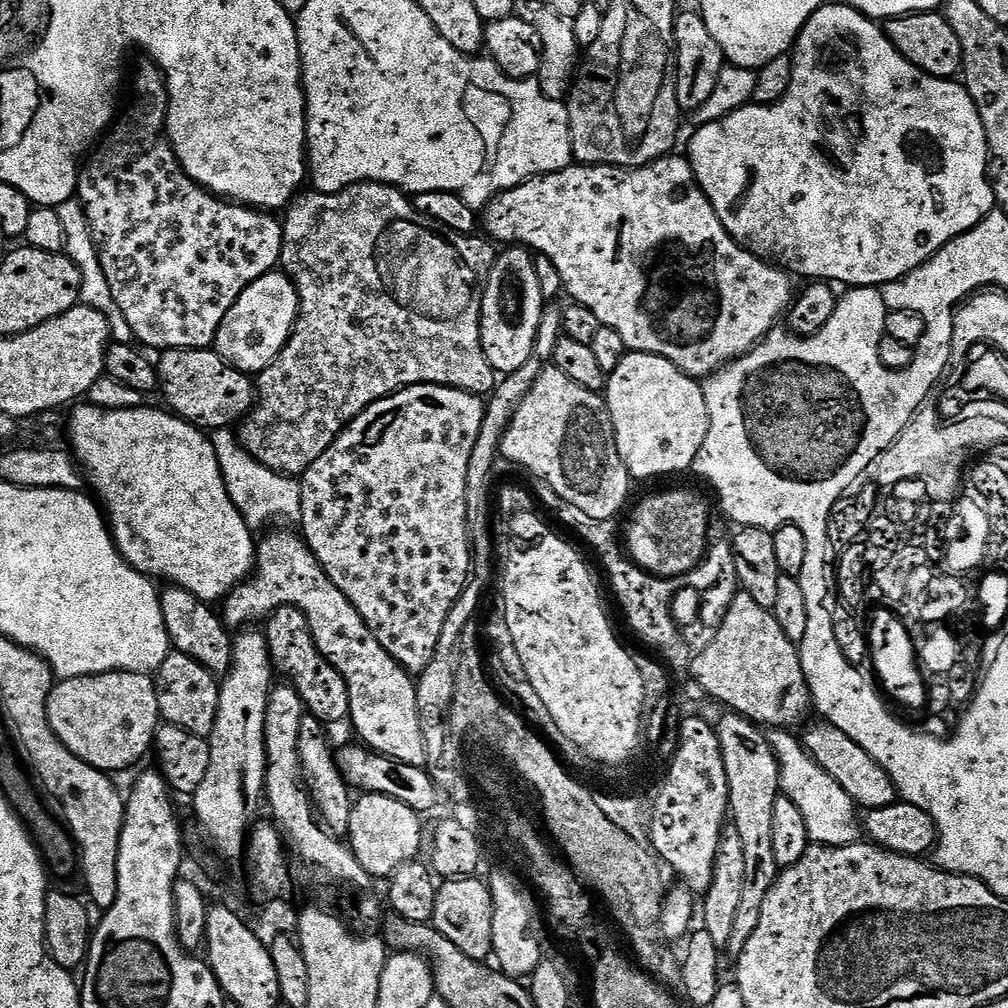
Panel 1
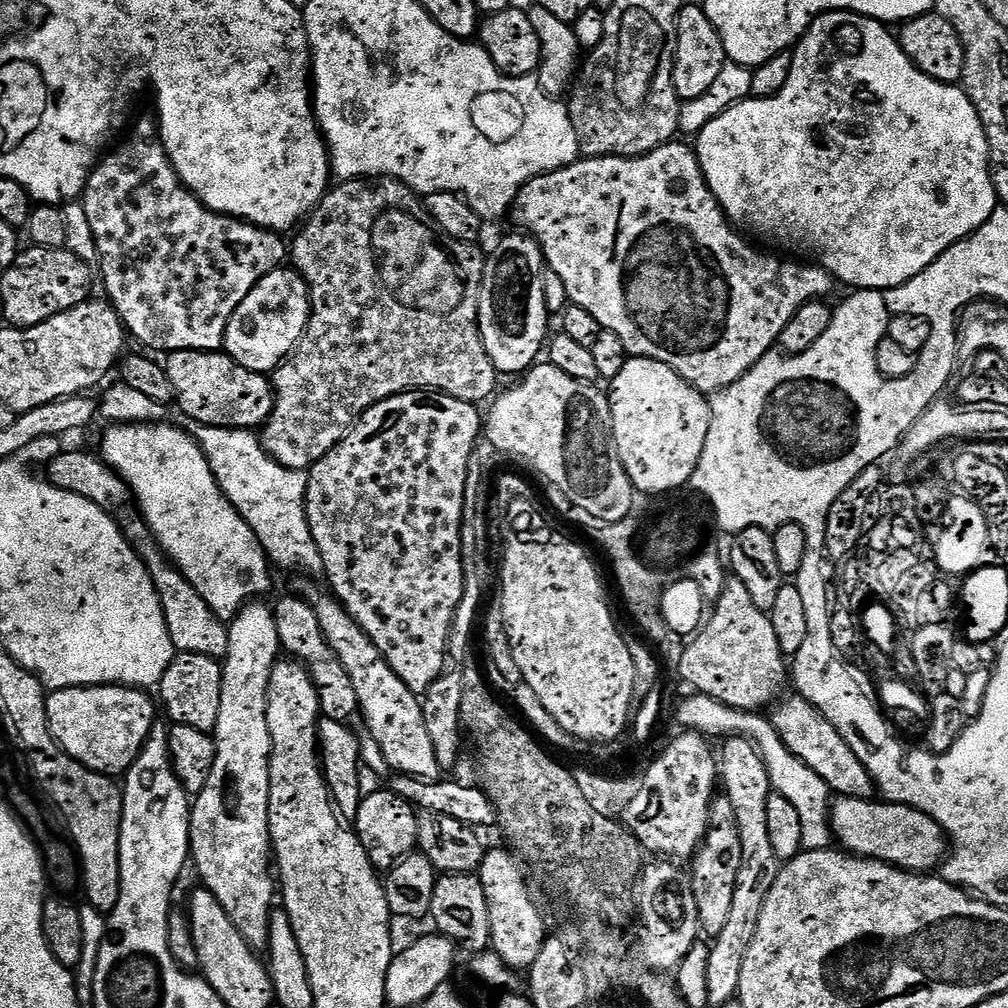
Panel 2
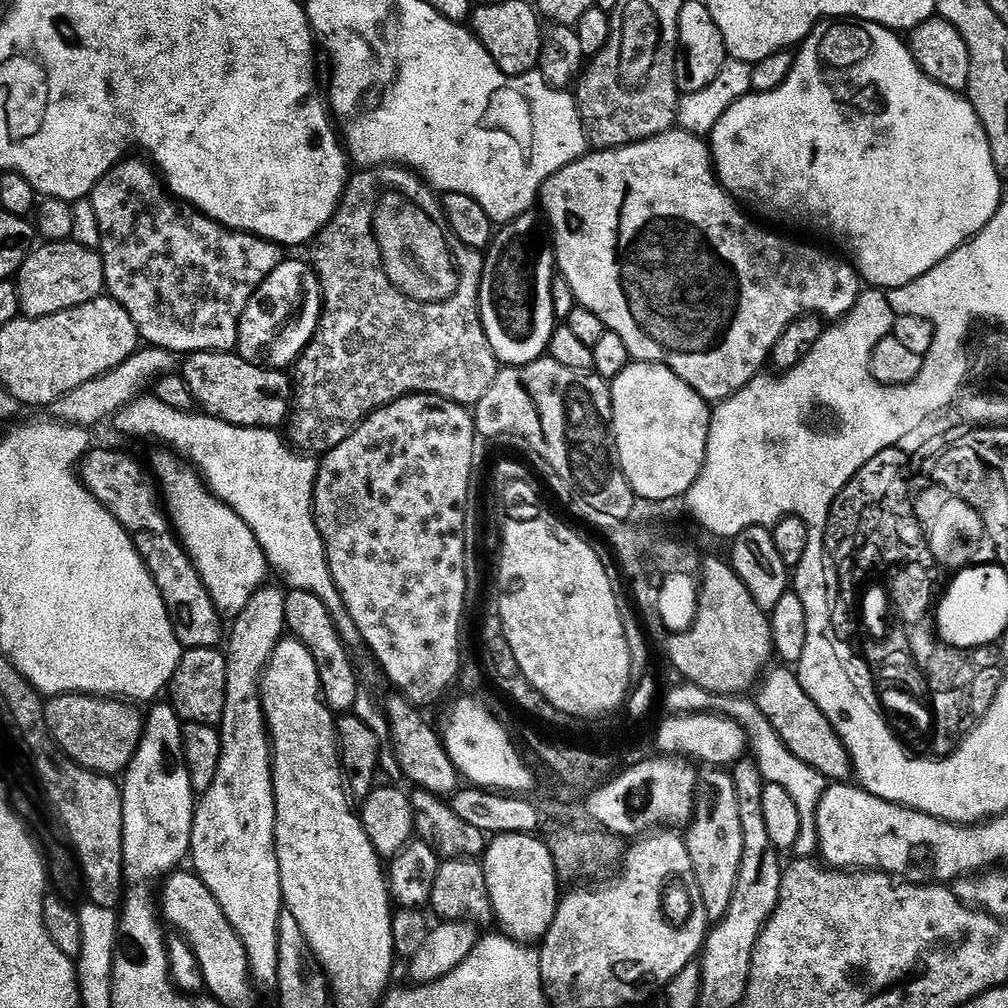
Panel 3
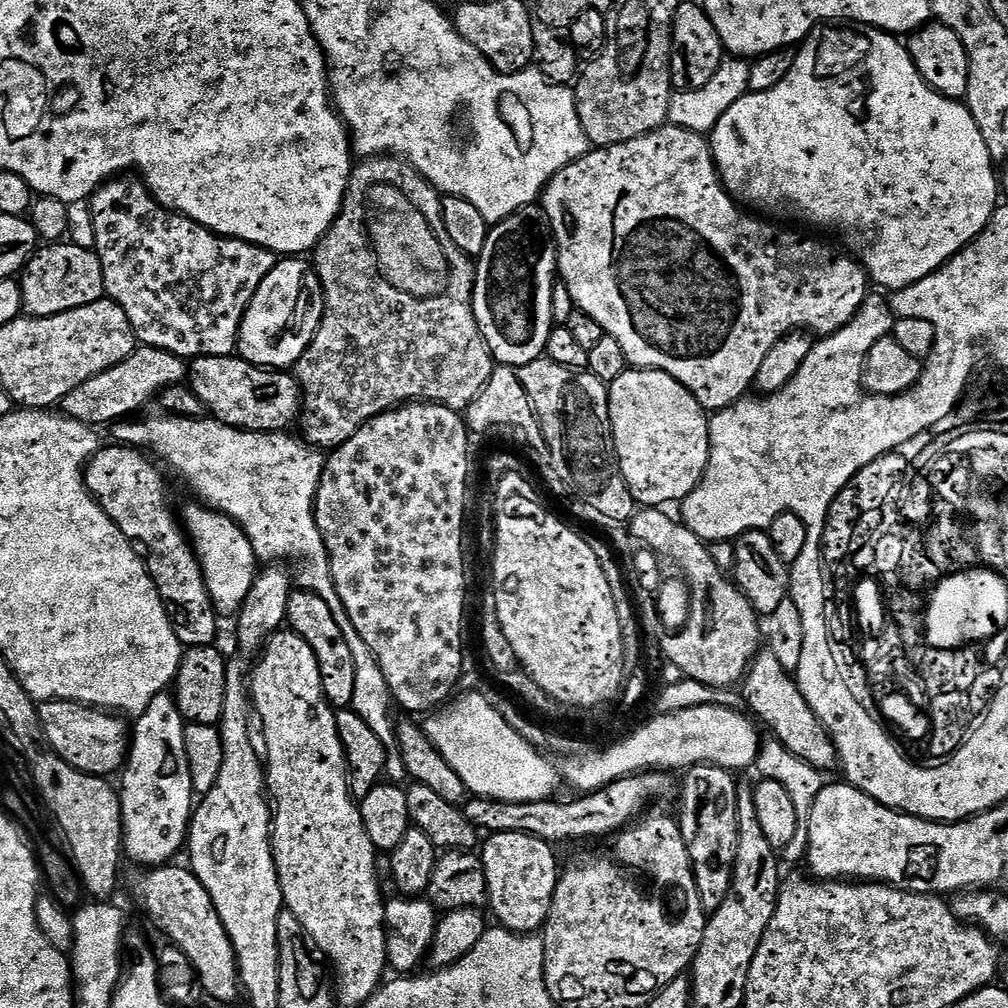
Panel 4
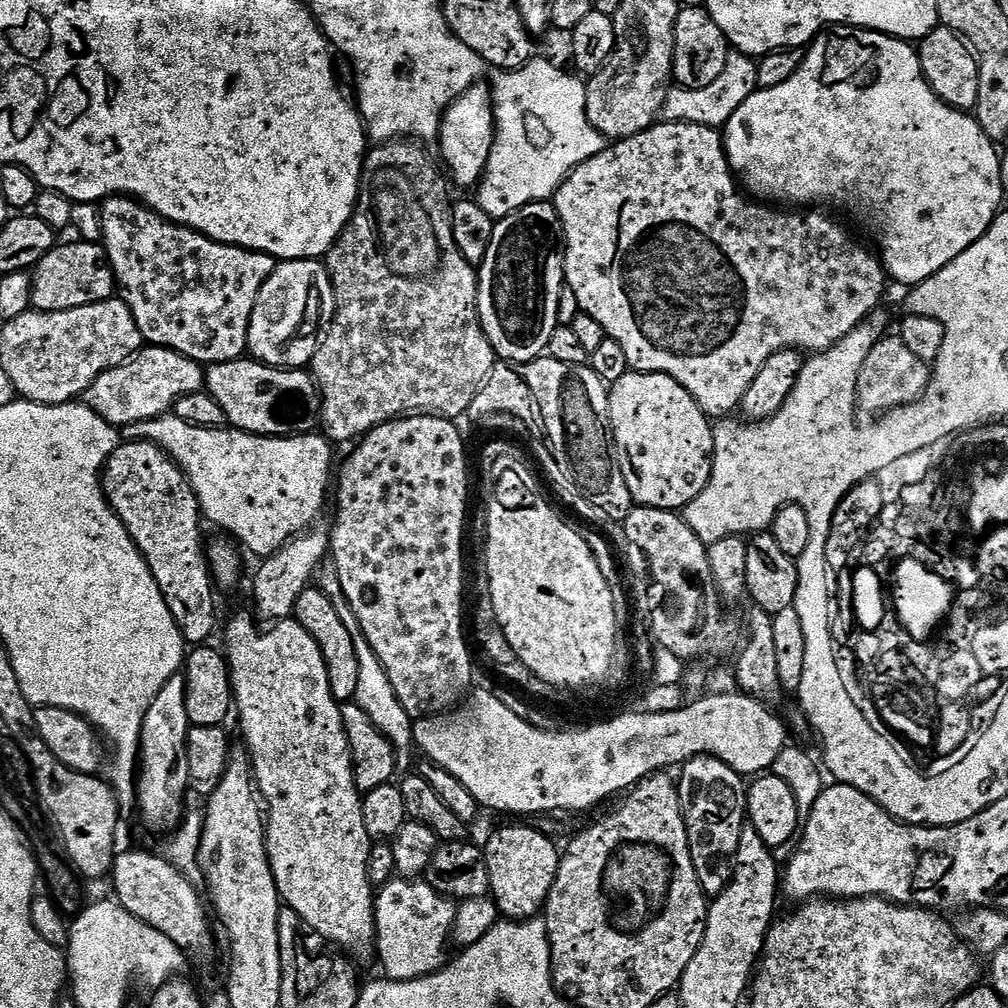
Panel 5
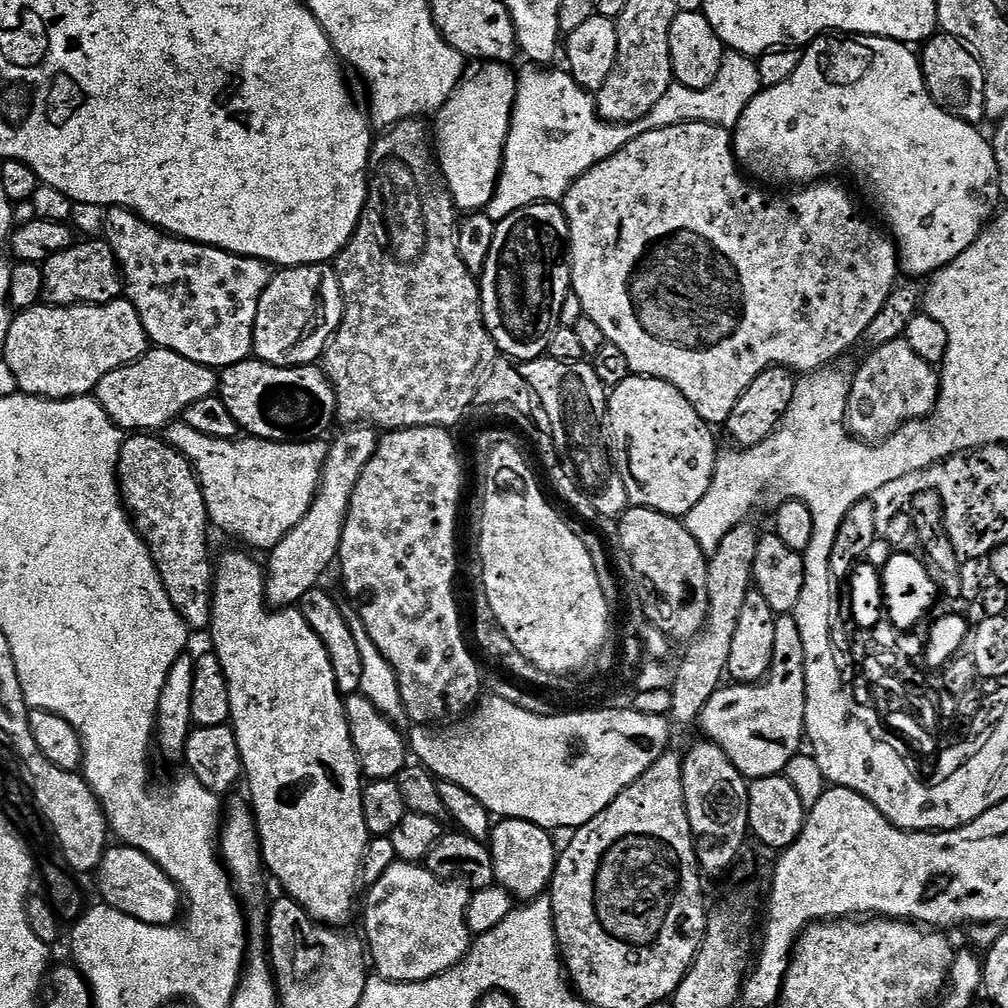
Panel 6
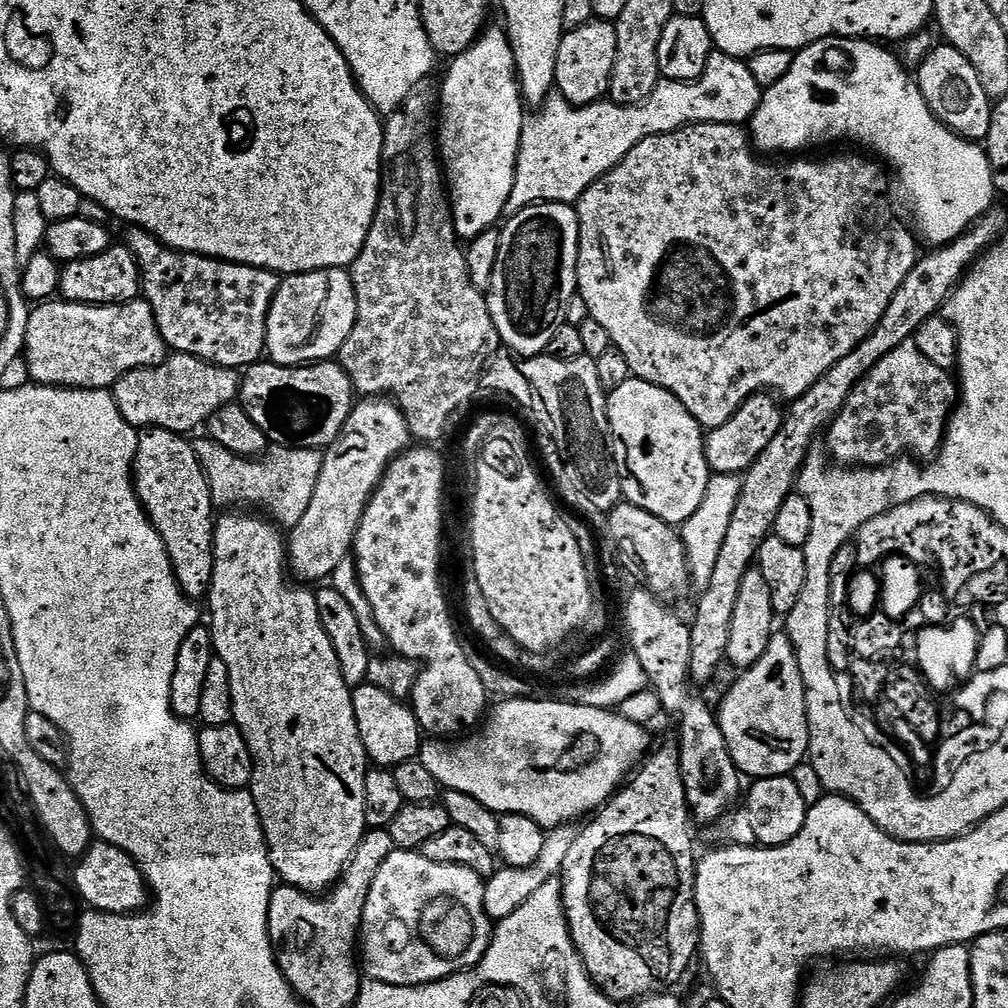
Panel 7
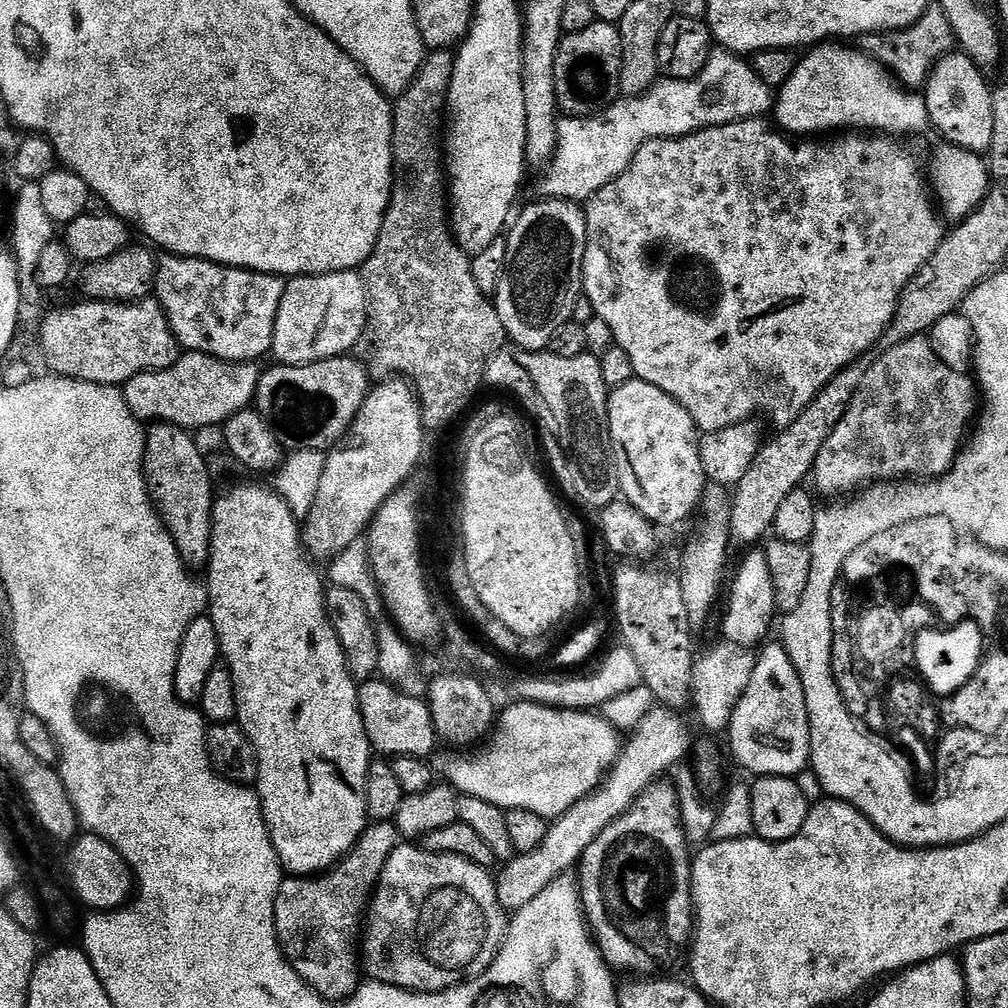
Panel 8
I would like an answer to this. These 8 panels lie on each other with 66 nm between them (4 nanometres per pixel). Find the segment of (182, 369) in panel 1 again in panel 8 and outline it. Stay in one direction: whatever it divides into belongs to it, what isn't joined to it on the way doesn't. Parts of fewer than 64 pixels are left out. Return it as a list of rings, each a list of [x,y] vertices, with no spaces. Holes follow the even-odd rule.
[[[352,356],[320,360],[317,364],[280,364],[260,373],[254,407],[272,424],[285,450],[327,453],[344,439],[370,391],[370,377]]]

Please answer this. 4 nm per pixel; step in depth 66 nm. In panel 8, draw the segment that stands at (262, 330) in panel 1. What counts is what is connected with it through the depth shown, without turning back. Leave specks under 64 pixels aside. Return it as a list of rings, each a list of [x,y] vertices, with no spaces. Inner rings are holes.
[[[359,271],[351,272],[327,272],[321,276],[297,276],[289,279],[284,286],[282,302],[278,306],[278,318],[274,322],[274,342],[272,343],[271,355],[277,356],[280,364],[317,364],[320,360],[343,357],[351,353],[357,342],[362,338],[364,328],[368,325],[368,287],[364,285],[364,277]]]

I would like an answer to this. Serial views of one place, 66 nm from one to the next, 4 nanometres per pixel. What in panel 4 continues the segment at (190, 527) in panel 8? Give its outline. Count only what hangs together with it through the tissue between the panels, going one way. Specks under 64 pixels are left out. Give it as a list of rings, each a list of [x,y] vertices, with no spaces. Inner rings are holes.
[[[115,442],[109,445],[109,448],[107,445],[95,452],[84,469],[89,492],[128,540],[137,545],[145,544],[156,555],[147,557],[148,572],[152,575],[154,586],[158,586],[158,594],[172,619],[174,634],[178,634],[180,643],[185,649],[215,645],[216,608],[204,581],[200,560],[192,551],[177,513],[176,516],[172,513],[165,469],[147,451]]]

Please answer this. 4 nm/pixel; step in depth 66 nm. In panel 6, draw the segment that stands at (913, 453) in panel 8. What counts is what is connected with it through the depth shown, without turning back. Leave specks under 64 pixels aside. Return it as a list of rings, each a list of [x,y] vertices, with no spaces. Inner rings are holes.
[[[902,338],[872,348],[869,353],[852,376],[846,423],[857,440],[875,446],[889,440],[903,424],[923,420],[935,412],[940,397],[940,373],[930,362],[918,358],[910,342]]]

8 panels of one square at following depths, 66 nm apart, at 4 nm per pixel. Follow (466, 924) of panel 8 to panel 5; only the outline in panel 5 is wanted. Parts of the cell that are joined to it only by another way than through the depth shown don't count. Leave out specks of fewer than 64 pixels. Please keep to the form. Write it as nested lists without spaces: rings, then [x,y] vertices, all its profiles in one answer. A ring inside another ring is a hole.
[[[395,878],[379,885],[374,899],[376,923],[375,955],[380,955],[383,975],[390,980],[417,980],[432,972],[439,972],[449,959],[448,944],[457,905],[443,896],[424,878]]]

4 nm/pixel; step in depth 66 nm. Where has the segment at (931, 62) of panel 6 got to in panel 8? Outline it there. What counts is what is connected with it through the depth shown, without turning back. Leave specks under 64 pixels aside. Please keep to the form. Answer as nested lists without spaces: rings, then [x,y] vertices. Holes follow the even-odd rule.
[[[953,50],[936,63],[922,89],[931,127],[937,128],[947,143],[977,154],[986,154],[993,141],[993,89],[984,81],[984,76],[969,56]]]

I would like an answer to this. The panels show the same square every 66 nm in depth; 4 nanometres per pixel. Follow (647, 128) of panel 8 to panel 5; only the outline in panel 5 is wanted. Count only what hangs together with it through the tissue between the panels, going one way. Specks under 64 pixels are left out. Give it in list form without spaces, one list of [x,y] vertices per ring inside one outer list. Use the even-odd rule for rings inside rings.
[[[729,51],[726,70],[722,70],[722,74],[718,74],[718,79],[710,82],[710,86],[702,90],[690,90],[679,86],[668,89],[663,119],[674,124],[701,124],[717,130],[723,129],[734,110],[738,110],[738,106],[742,106],[742,102],[746,102],[750,94],[758,91],[756,65],[757,61],[753,57],[745,56],[743,52]],[[533,58],[520,68],[497,71],[496,77],[490,80],[492,107],[496,114],[496,137],[478,185],[478,202],[492,220],[506,218],[527,204],[551,201],[568,173],[606,147],[606,137],[594,130],[586,114],[585,81],[569,72],[563,72],[548,60]]]

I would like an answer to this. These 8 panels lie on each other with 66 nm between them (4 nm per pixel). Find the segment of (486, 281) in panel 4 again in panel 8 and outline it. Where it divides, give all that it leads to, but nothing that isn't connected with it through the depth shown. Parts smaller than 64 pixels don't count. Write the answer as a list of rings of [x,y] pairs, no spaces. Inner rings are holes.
[[[541,199],[541,204],[532,204],[507,229],[506,262],[494,293],[498,318],[502,318],[504,335],[517,348],[528,352],[547,349],[554,330],[572,319],[574,302],[584,290],[584,251],[586,250],[586,218],[584,208],[571,200]]]

